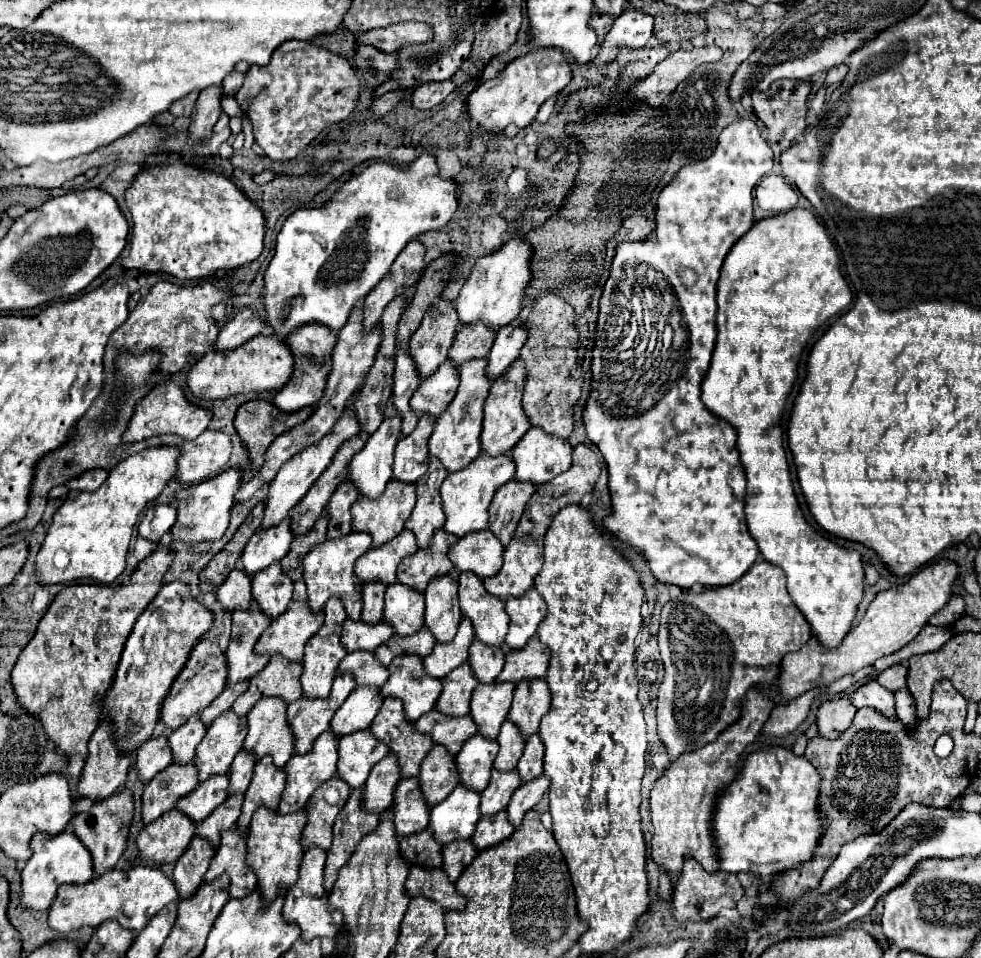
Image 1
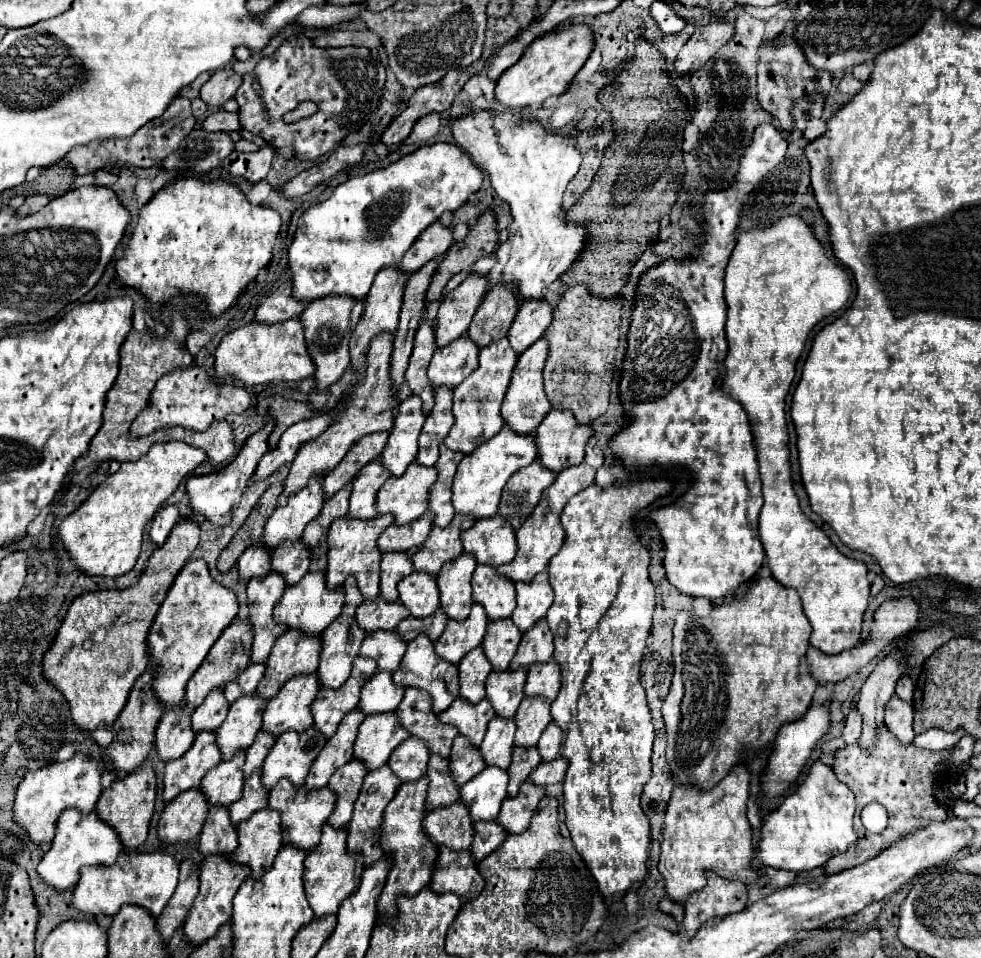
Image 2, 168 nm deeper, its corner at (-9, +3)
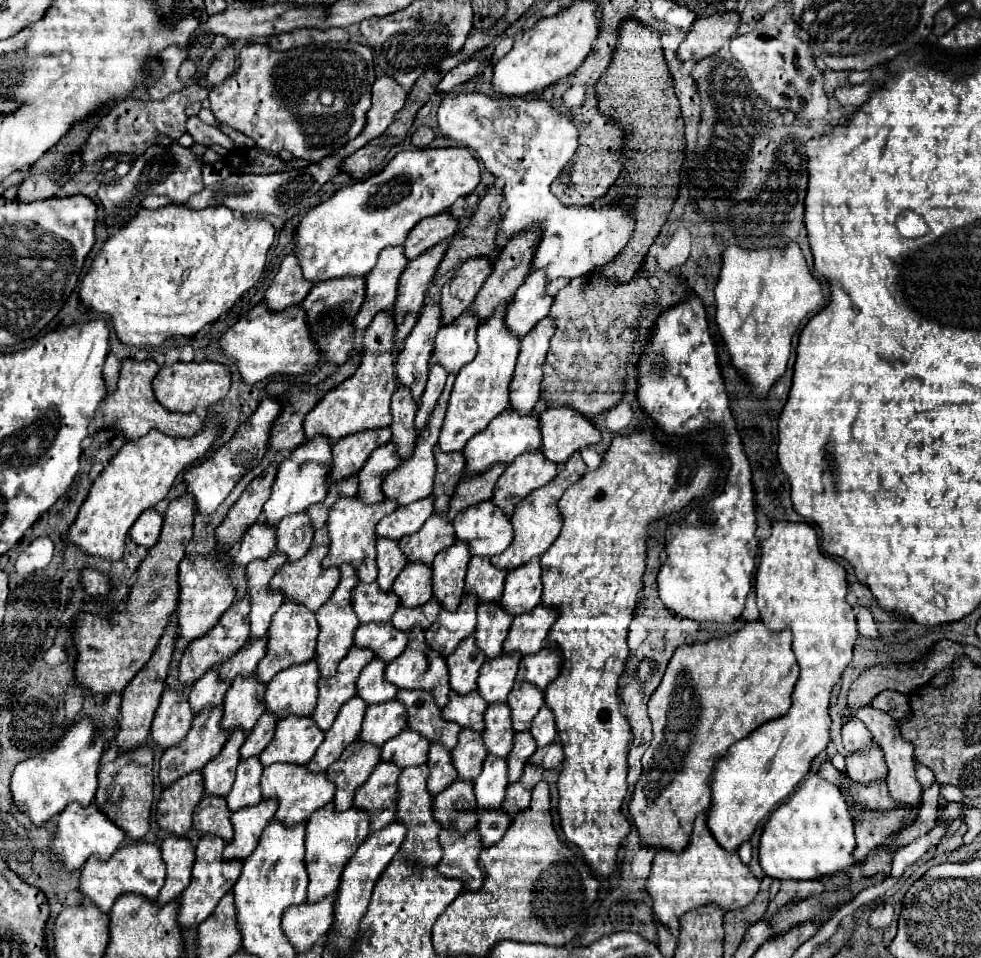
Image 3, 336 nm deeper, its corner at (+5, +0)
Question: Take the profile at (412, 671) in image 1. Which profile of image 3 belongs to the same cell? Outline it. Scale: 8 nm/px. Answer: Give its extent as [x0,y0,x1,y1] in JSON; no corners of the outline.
[386,625,450,709]

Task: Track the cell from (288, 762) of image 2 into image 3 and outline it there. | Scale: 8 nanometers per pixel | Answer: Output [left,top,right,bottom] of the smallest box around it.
[260,715,324,767]

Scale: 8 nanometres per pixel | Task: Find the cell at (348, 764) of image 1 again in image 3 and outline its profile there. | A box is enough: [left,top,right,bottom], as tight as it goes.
[360,699,406,747]

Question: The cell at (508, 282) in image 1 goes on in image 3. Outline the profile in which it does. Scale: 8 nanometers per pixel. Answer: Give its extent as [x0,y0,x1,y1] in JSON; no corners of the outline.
[438,91,634,281]

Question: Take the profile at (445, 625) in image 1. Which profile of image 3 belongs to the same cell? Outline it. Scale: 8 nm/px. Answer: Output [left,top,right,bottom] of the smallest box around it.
[432,541,470,611]

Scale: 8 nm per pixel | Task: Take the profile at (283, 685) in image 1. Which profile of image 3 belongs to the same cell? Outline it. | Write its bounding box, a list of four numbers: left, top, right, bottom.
[256,601,318,683]

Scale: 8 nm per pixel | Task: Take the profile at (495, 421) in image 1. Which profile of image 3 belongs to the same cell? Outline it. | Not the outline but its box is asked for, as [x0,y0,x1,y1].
[510,315,556,411]

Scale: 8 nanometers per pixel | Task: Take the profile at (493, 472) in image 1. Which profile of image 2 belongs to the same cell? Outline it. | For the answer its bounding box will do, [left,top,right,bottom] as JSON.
[452,426,538,520]

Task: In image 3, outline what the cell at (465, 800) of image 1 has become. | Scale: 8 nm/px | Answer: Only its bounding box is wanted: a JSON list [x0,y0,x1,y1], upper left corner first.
[474,755,508,809]

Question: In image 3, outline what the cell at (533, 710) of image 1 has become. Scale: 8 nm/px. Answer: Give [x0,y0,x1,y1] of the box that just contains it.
[518,647,562,691]

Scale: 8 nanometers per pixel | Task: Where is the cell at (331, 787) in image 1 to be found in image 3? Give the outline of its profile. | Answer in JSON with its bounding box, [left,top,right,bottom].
[326,739,380,811]

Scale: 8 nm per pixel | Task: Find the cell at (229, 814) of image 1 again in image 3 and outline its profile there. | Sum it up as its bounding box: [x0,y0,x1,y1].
[226,757,262,811]

